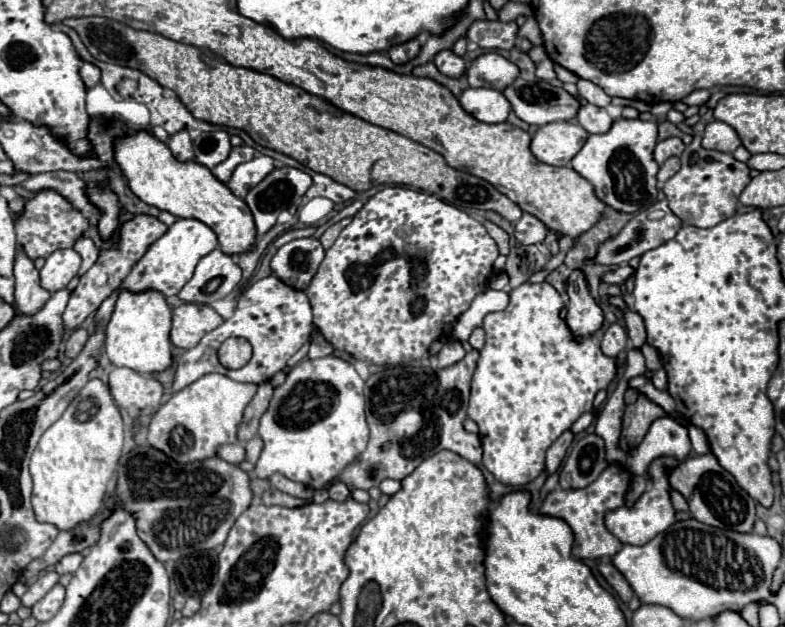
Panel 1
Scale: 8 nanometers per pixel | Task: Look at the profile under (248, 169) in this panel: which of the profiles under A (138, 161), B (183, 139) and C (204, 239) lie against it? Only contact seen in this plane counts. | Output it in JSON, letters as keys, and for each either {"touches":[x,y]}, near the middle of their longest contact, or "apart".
{"A":{"touches":[232,192]},"B":"apart","C":"apart"}

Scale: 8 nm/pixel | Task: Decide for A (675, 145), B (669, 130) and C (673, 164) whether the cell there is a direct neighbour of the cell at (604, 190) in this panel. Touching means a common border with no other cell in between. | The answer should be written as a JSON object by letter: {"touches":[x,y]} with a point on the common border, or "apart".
{"A":{"touches":[653,154]},"B":{"touches":[657,131]},"C":{"touches":[656,175]}}

